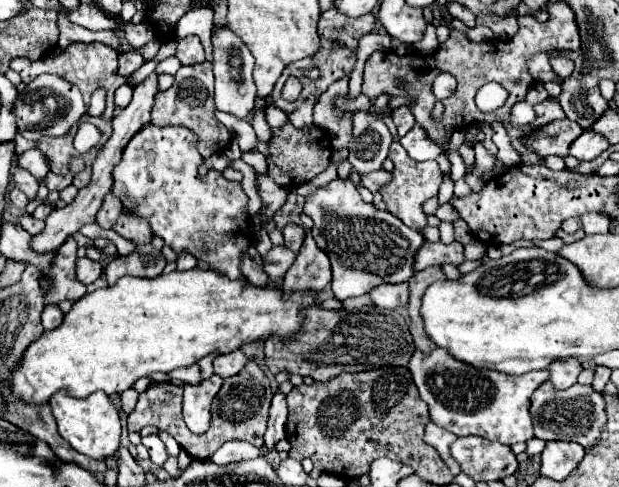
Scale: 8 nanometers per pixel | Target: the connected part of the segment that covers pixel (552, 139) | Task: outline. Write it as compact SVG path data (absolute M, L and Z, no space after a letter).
M570 119L562 121L552 121L536 131L532 131L526 137L526 145L538 155L538 157L548 157L548 155L558 155L566 157L570 143L582 135L582 127Z

